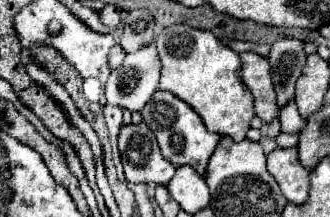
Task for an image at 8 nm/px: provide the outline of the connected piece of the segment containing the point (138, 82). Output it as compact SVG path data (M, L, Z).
M150 44L134 54L126 54L124 64L108 76L106 100L130 112L140 112L158 90L158 80L160 60L156 46Z

